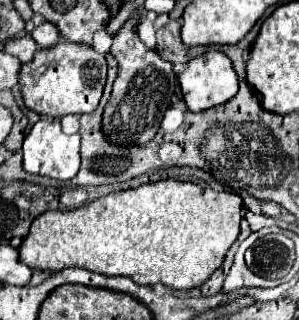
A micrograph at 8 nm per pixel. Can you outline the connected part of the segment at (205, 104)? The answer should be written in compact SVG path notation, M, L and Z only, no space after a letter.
M210 50L198 58L192 58L188 62L188 70L178 74L178 82L182 88L184 102L192 112L204 112L208 108L226 104L238 92L238 76L234 72L234 66L232 66L230 58L218 50Z

